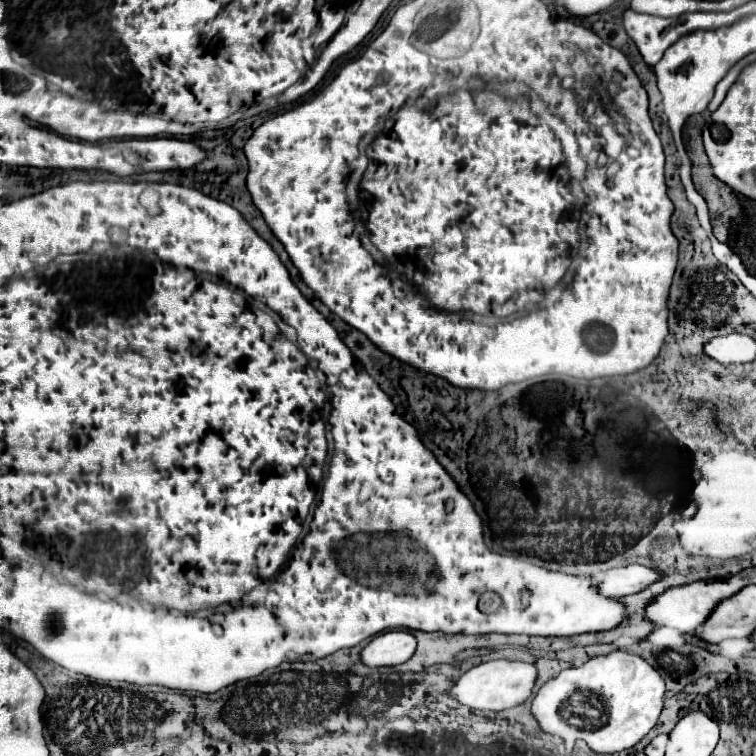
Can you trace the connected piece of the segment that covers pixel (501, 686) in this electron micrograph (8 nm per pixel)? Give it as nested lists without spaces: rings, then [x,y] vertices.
[[[487,661],[481,665],[471,667],[467,673],[463,673],[451,689],[447,689],[447,695],[461,705],[477,711],[503,711],[509,707],[515,707],[531,697],[531,689],[537,677],[537,669],[529,663],[521,661]]]

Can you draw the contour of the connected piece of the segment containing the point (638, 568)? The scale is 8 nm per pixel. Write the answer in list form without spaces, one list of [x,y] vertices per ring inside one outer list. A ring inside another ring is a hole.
[[[627,565],[621,569],[611,569],[605,573],[601,583],[601,593],[607,597],[625,597],[643,591],[651,583],[659,581],[663,575],[655,569],[643,565]]]

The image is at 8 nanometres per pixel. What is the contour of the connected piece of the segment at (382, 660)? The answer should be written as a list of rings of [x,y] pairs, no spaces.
[[[393,629],[373,637],[361,651],[361,663],[367,667],[395,667],[415,653],[415,637],[409,631]]]

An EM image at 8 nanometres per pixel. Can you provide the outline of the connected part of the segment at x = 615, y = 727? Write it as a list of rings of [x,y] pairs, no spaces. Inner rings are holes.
[[[613,651],[609,655],[591,657],[579,667],[569,667],[557,677],[551,677],[531,699],[531,715],[539,723],[541,731],[561,737],[565,743],[575,743],[577,739],[585,741],[597,753],[617,753],[637,745],[657,723],[663,709],[665,681],[663,677],[639,655]]]

